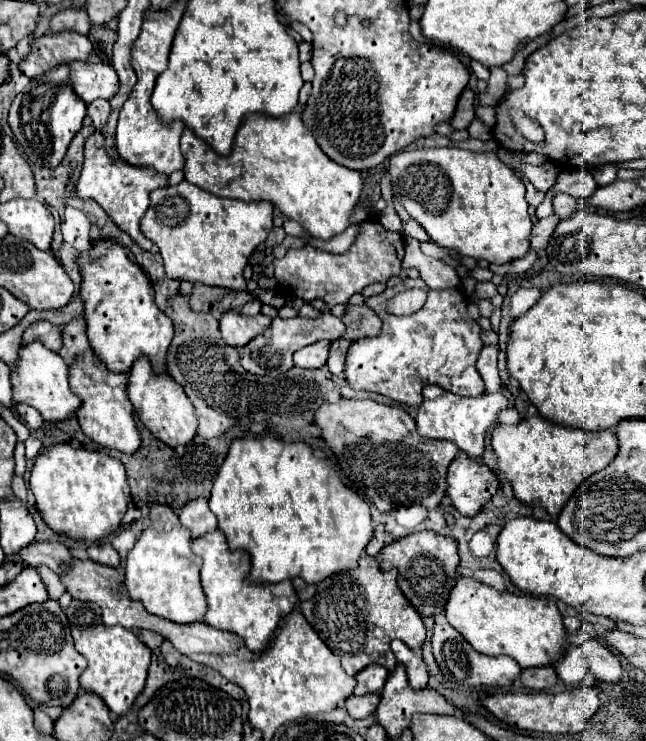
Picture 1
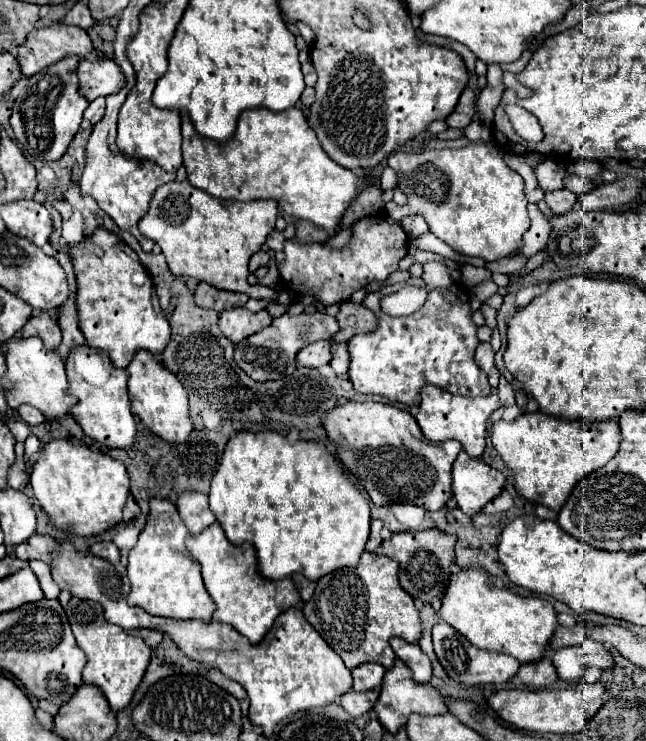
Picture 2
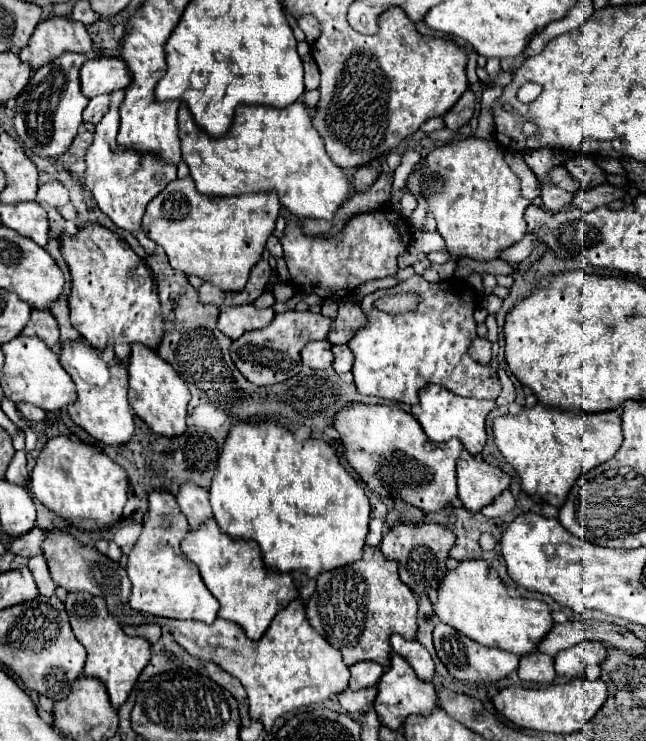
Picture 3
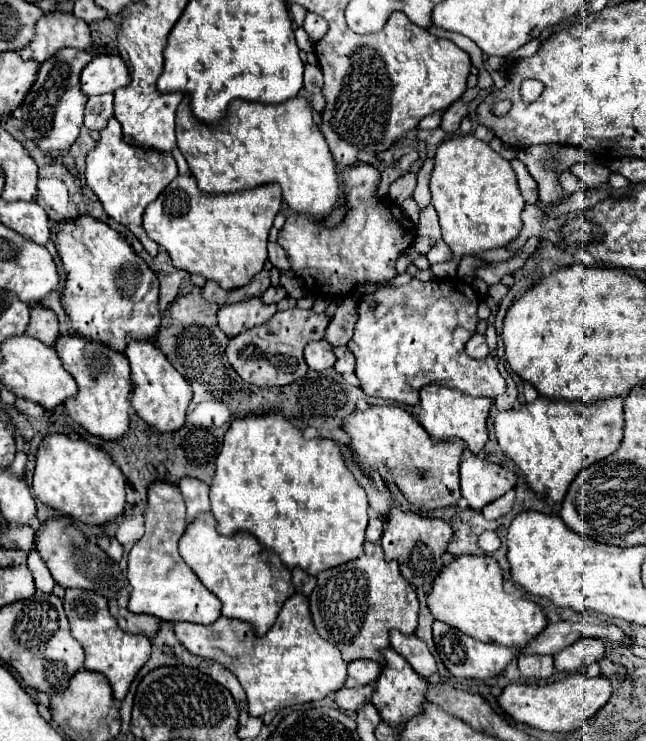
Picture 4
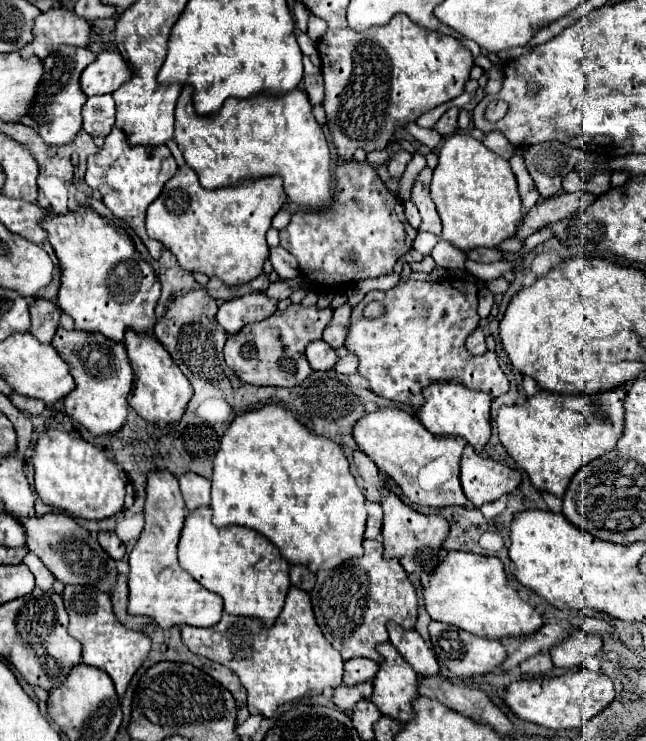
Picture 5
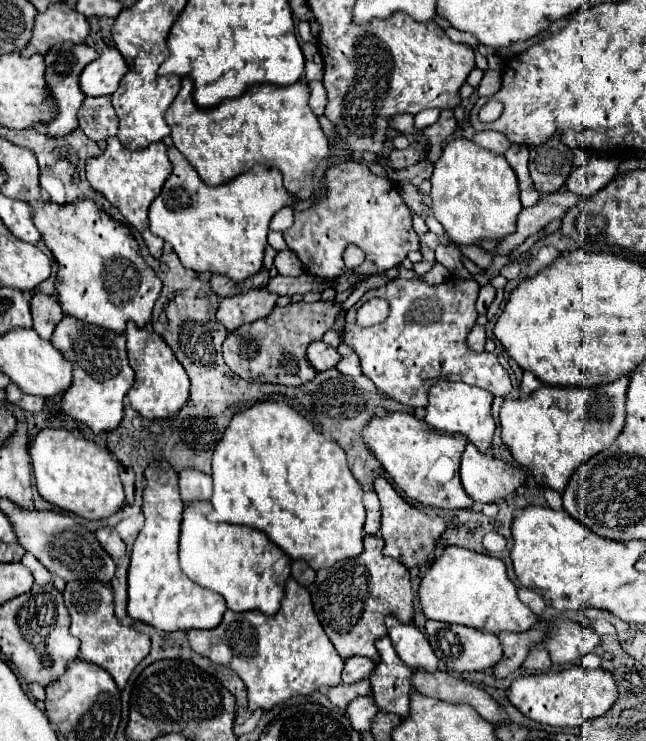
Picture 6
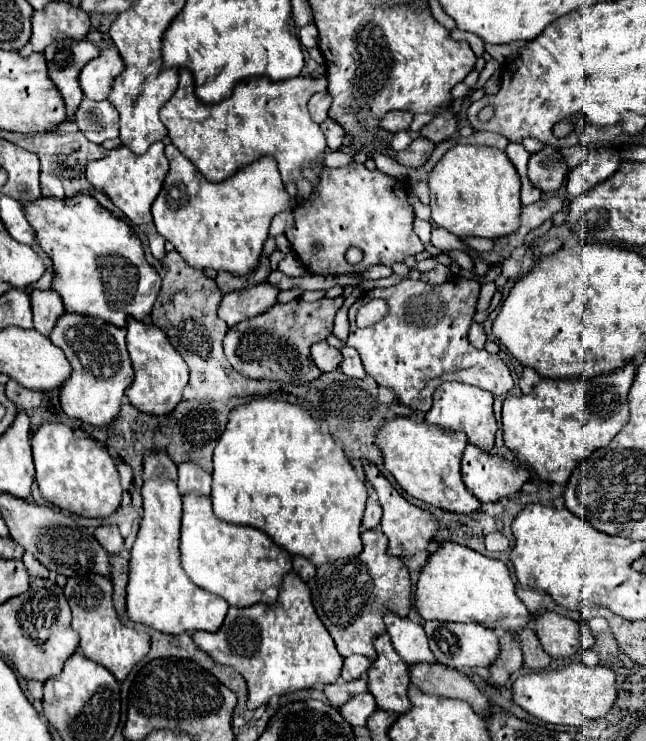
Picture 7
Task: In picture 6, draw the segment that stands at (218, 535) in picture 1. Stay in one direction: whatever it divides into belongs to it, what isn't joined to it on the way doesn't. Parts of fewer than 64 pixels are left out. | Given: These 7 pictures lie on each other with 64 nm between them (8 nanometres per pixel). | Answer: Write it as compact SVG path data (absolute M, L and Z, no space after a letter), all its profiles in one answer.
M210 502L188 504L182 516L180 536L180 566L198 586L220 594L228 608L234 612L260 610L264 614L276 614L284 596L284 582L290 576L292 558L284 554L270 538L250 526L218 524L206 516L212 510Z

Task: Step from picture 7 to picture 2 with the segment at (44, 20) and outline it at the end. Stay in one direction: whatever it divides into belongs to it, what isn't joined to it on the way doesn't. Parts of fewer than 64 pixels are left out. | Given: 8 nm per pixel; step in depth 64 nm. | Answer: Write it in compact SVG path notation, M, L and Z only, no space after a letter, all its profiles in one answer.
M52 22L50 26L44 26L44 28L38 28L20 48L18 48L18 54L20 54L20 68L22 68L22 74L24 76L34 76L36 72L40 72L42 68L70 56L70 54L76 54L76 56L86 56L92 52L92 42L90 42L90 36L86 34L86 30L78 28L78 26L70 26L70 24L64 24L64 22Z

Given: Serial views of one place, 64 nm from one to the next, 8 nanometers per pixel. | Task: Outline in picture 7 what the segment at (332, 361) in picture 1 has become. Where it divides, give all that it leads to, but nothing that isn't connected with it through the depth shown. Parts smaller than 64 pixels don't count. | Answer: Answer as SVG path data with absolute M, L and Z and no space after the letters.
M344 346L342 348L342 364L340 364L340 370L346 374L346 376L352 376L352 378L366 378L366 372L364 372L364 366L362 366L362 360L358 356L358 352L350 346Z

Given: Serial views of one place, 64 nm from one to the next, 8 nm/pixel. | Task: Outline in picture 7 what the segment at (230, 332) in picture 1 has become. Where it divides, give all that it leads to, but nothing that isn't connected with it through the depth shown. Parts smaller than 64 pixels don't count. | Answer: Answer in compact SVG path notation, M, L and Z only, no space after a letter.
M268 282L256 284L240 292L224 294L218 308L218 316L232 328L240 320L248 320L266 312L270 306L276 304L276 296L278 296L278 288Z

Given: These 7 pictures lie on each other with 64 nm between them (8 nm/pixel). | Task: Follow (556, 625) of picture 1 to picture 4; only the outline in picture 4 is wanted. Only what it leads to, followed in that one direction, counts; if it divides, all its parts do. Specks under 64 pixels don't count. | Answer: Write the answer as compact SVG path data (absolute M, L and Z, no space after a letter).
M454 556L432 582L428 608L436 620L442 620L452 628L458 628L476 640L496 642L508 648L522 648L548 624L544 610L536 602L504 592L502 570L492 556Z

